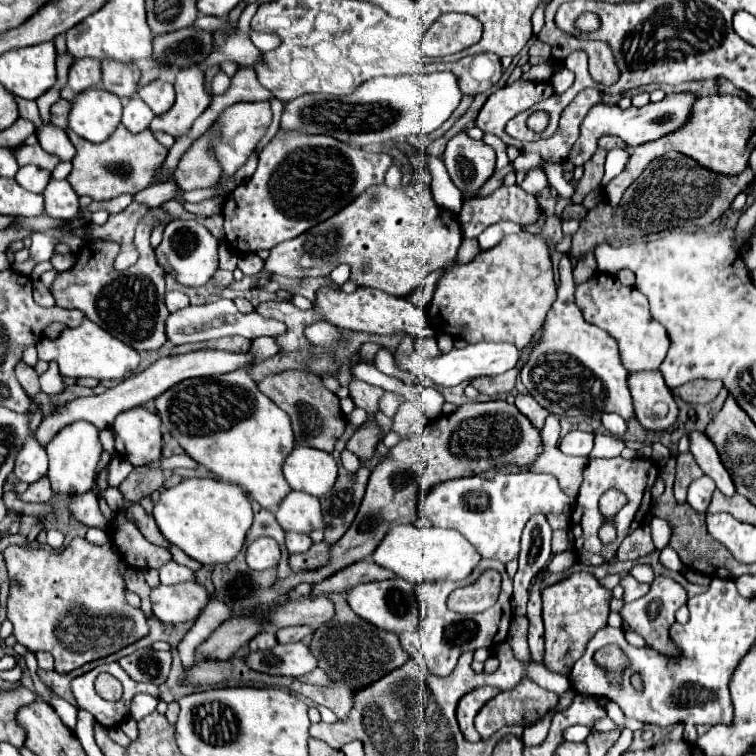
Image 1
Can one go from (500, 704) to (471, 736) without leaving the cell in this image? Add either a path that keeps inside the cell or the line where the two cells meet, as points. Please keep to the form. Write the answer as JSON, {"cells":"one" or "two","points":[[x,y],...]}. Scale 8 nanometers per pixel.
{"cells":"two","points":[[481,739],[474,724],[476,714],[478,714],[480,708],[490,698],[494,698],[501,691]]}

